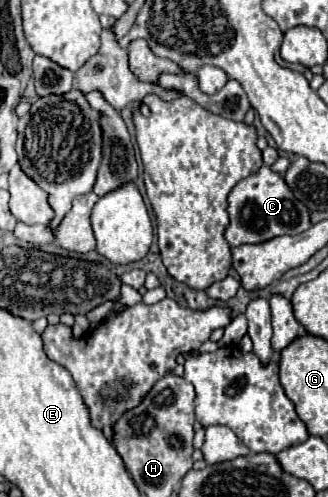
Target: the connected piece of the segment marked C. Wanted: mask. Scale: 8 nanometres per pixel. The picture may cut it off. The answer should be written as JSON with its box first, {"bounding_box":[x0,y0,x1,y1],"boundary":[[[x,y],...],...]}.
{"bounding_box":[225,165,311,247],"boundary":[[[263,165],[255,175],[249,175],[241,183],[237,183],[237,187],[231,191],[229,217],[231,223],[225,231],[225,239],[231,247],[245,243],[263,243],[279,235],[297,235],[311,227],[307,207],[299,199],[295,199],[283,177],[273,173],[267,165]]]}

